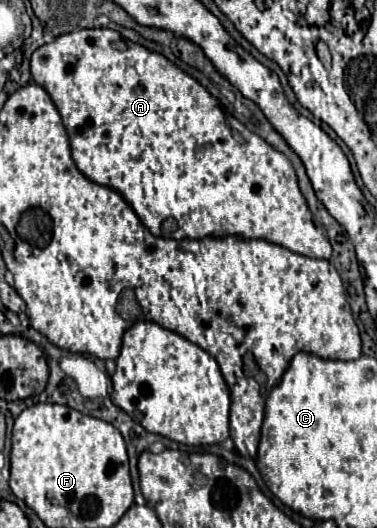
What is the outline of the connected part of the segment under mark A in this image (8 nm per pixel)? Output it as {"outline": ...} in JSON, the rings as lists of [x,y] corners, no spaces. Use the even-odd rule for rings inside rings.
{"outline":[[[85,28],[85,30],[63,34],[51,44],[43,44],[31,56],[33,80],[39,86],[43,86],[49,92],[51,98],[55,96],[55,106],[57,106],[61,118],[63,118],[63,126],[67,130],[67,136],[69,136],[69,142],[71,142],[71,154],[73,154],[73,160],[75,160],[77,168],[91,182],[117,190],[127,200],[127,204],[135,210],[139,220],[151,230],[153,236],[173,238],[173,240],[183,240],[183,238],[201,240],[201,238],[207,238],[207,236],[215,236],[215,238],[223,238],[223,236],[257,238],[257,240],[267,240],[267,242],[279,244],[279,246],[283,246],[283,248],[287,248],[287,250],[291,250],[295,254],[301,254],[301,256],[329,260],[331,258],[331,244],[329,244],[329,240],[325,236],[323,226],[309,212],[307,202],[305,202],[305,198],[303,198],[303,194],[301,194],[301,190],[297,186],[295,170],[293,170],[291,162],[287,160],[287,156],[273,150],[261,136],[247,130],[235,118],[233,118],[233,128],[231,128],[227,124],[227,116],[225,116],[225,110],[221,108],[221,104],[197,80],[193,80],[191,76],[181,72],[173,62],[169,62],[161,54],[153,54],[153,52],[149,52],[149,50],[145,50],[145,48],[133,44],[133,42],[119,40],[117,36],[119,34],[115,30]]]}

